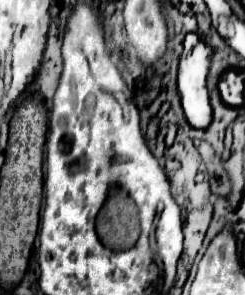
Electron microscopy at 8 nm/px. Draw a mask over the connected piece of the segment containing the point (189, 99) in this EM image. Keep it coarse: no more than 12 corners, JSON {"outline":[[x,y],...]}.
{"outline":[[196,34],[184,40],[178,92],[186,120],[208,128],[206,90],[212,50]]}

